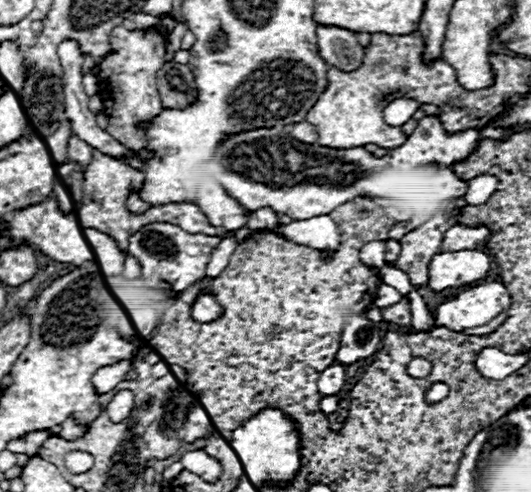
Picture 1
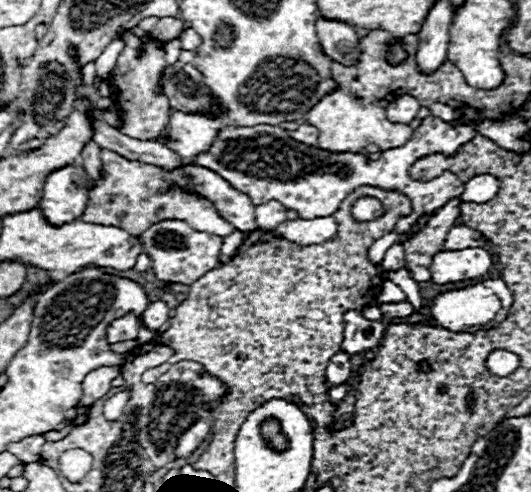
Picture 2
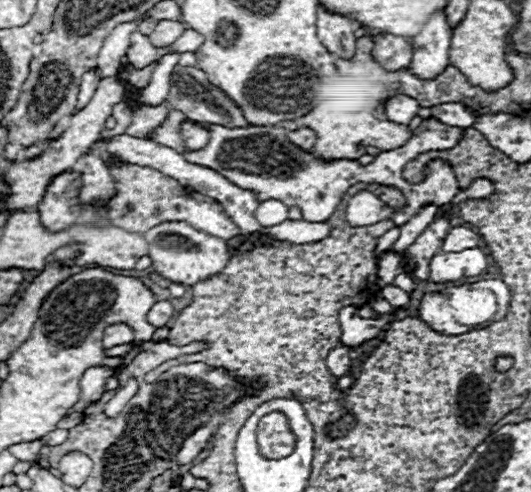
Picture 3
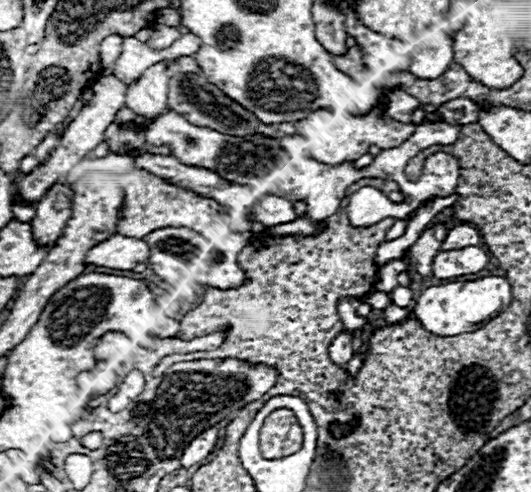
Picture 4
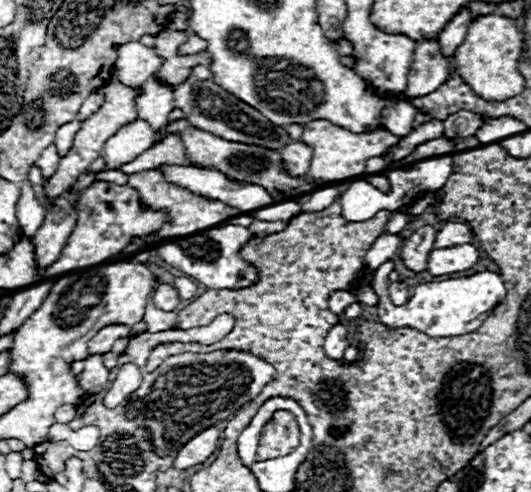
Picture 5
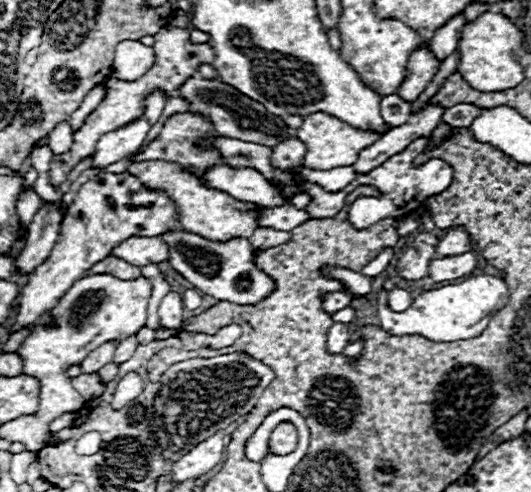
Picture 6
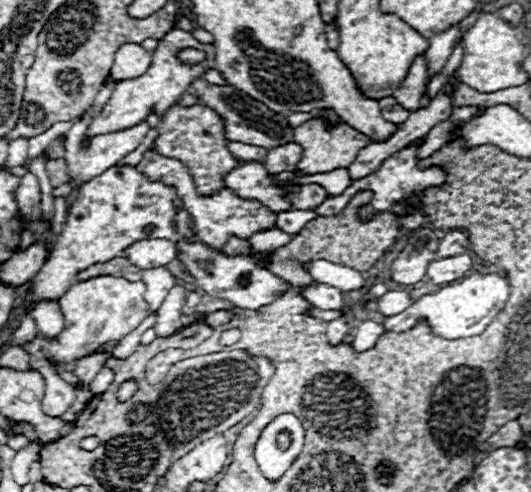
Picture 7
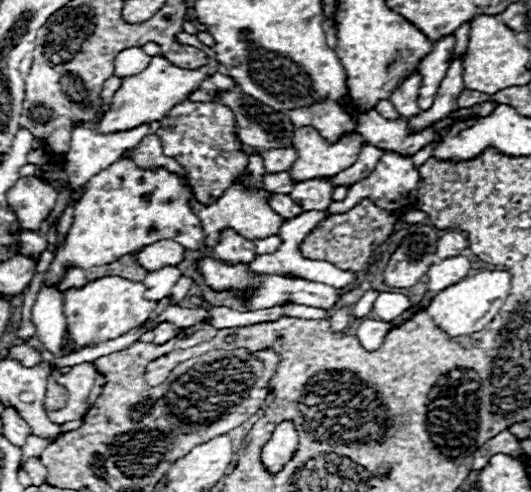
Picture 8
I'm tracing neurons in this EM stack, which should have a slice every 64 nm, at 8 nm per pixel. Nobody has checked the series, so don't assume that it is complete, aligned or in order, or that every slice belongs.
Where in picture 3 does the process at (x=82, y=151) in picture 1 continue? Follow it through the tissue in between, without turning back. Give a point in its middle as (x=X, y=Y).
(x=97, y=183)

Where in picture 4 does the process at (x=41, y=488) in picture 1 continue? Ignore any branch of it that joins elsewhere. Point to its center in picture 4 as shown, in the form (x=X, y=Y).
(x=54, y=487)

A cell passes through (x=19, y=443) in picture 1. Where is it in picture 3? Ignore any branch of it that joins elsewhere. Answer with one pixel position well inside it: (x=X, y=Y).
(x=26, y=452)

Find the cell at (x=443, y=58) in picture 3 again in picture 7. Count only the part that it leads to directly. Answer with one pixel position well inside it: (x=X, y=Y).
(x=410, y=92)

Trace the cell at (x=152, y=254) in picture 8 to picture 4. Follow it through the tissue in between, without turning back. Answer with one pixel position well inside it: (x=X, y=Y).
(x=120, y=253)

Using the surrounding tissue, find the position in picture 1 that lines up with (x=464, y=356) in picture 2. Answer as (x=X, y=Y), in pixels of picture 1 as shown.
(x=460, y=359)

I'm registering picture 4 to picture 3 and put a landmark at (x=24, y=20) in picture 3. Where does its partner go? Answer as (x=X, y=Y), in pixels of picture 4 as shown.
(x=21, y=23)

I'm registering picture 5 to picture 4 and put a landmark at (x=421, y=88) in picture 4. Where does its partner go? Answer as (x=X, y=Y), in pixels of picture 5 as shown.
(x=420, y=98)

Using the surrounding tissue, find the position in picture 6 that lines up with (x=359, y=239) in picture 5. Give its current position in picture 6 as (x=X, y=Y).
(x=362, y=247)

